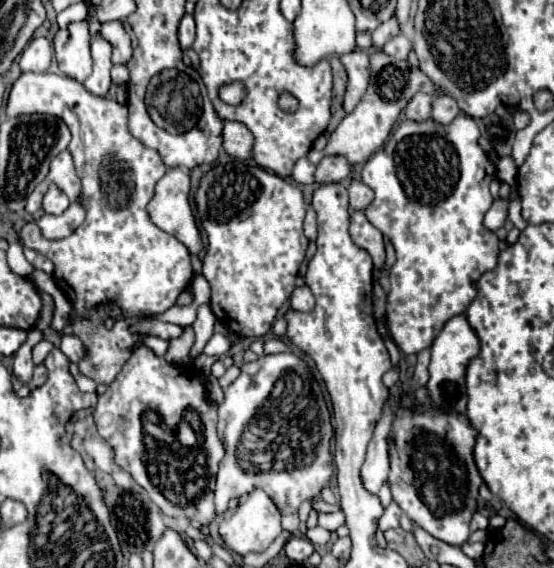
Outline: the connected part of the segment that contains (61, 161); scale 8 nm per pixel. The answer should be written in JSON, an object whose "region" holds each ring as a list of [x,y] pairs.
{"region":[[[61,151],[61,153],[51,161],[47,181],[55,183],[71,201],[77,201],[79,191],[81,191],[81,181],[79,181],[79,177],[77,177],[77,173],[75,173],[73,157],[69,155],[69,151]]]}

